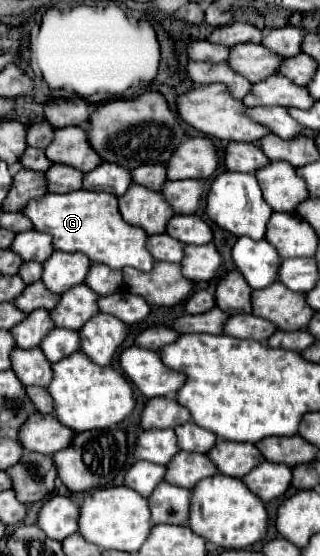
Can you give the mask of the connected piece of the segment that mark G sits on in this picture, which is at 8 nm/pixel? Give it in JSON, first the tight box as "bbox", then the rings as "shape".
{"bbox":[24,190,154,272],"shape":[[[78,190],[78,192],[66,192],[66,194],[50,194],[48,198],[40,198],[40,202],[30,202],[28,210],[24,214],[32,220],[34,228],[40,232],[48,232],[54,238],[54,248],[62,252],[84,252],[92,262],[102,262],[114,270],[122,270],[126,266],[150,272],[154,268],[154,258],[146,248],[148,234],[140,226],[132,226],[124,222],[120,210],[118,210],[118,198],[110,192],[88,192],[88,190]]]}

